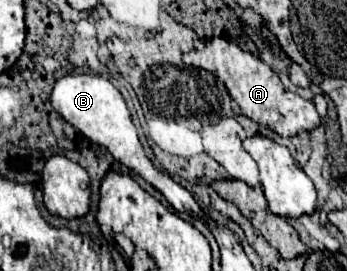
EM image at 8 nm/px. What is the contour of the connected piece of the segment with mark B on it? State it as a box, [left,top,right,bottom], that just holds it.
[50,74,200,218]

